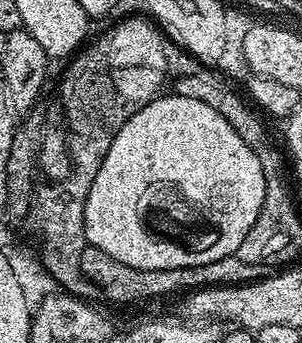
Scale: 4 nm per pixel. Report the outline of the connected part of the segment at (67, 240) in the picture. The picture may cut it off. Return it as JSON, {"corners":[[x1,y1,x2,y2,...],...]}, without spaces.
{"corners":[[141,16,142,18,126,18,123,22,115,24,111,30,106,30,98,39,87,41,85,45,81,47,65,63,66,71,62,74,62,79,58,82,58,91,54,94,54,99,50,102,50,107,45,107,44,113,46,116,46,124,42,127,42,152,41,157,44,159,44,174,50,179,46,183,37,187,36,193,32,199,32,215,34,214,34,226,38,229,38,238,42,241,42,252,40,251,41,262,54,278,55,287,61,288,65,293,72,295,74,298,81,298,83,300,94,300,99,297,96,284,92,284,92,280,88,280,88,276,84,276,83,270,80,269,80,256,84,256,84,248,88,245,86,240,86,229,84,228,84,208,86,207,86,197,88,192,92,188,92,184,96,180,96,172,100,168,100,164,104,160,104,156,108,152,108,148,112,144,112,140,116,136,116,132,120,132,120,128,125,122,130,119,136,112,140,112,140,108,144,108,155,98,159,97,163,93,162,90,171,85,175,80,179,78,185,78,188,74,195,73,196,63,185,50,181,50,177,44,172,41,167,34,163,34,158,29,157,25,149,17]]}

